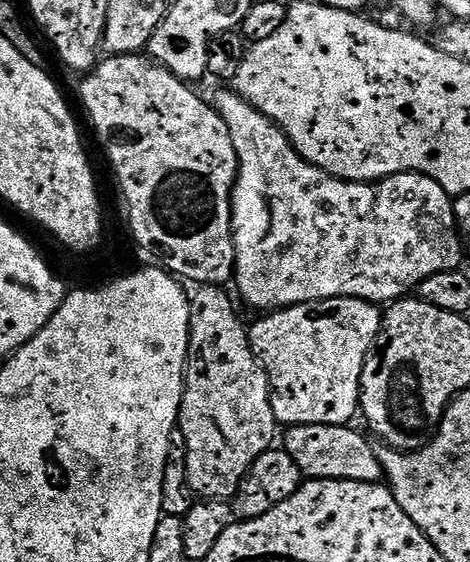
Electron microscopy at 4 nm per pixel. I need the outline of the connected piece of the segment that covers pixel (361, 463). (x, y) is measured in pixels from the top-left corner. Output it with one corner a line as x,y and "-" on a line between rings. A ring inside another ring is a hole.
293,424
285,431
285,451
301,469
301,474
311,479
345,479
359,483
380,483
380,456
377,448
368,444
364,435
351,431
351,426
302,426

